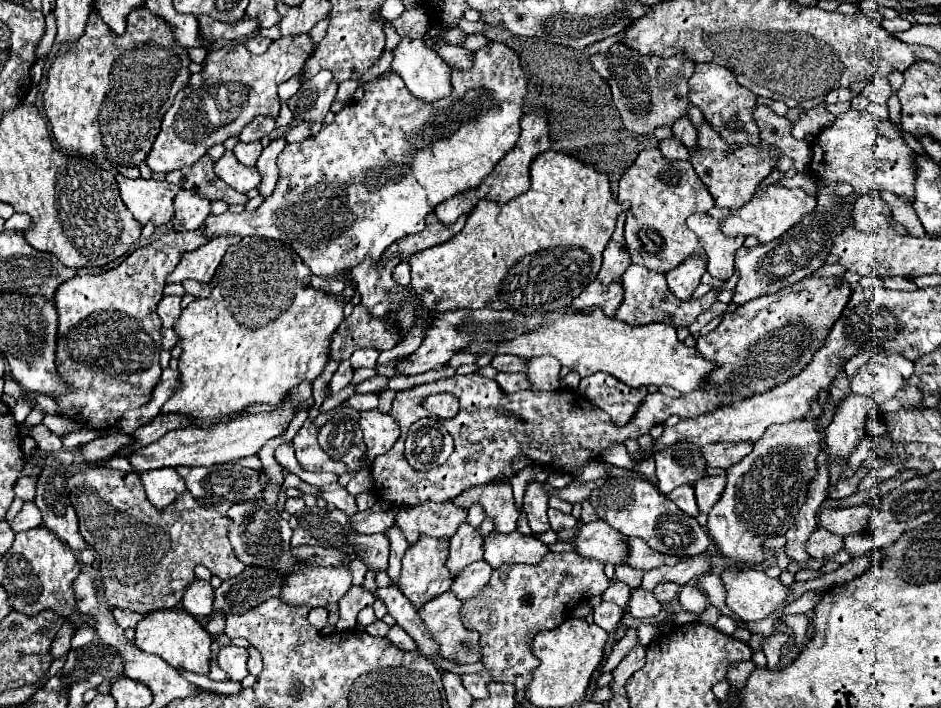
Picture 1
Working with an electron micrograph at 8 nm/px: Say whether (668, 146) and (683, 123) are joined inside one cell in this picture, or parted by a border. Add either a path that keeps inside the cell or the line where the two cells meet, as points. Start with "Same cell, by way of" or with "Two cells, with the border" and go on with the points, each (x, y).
Two cells, with the border (673, 135), (675, 135), (675, 137), (678, 137), (685, 144), (685, 147), (688, 147), (688, 150), (690, 152)

